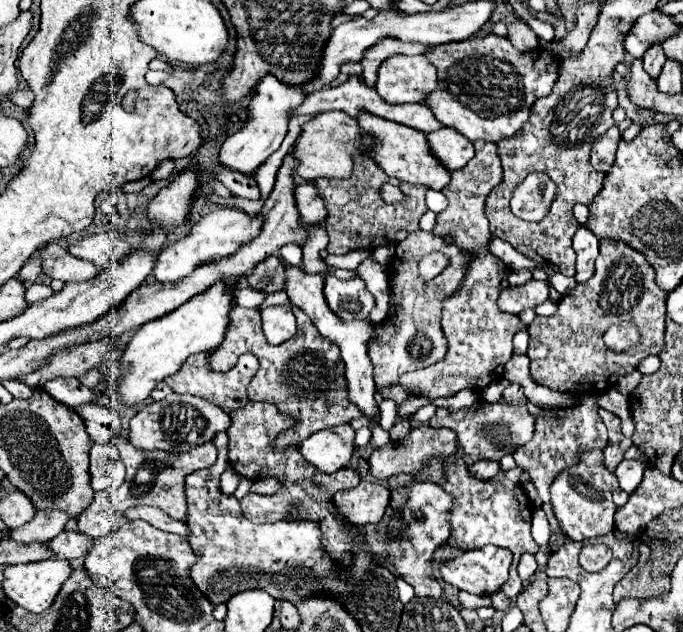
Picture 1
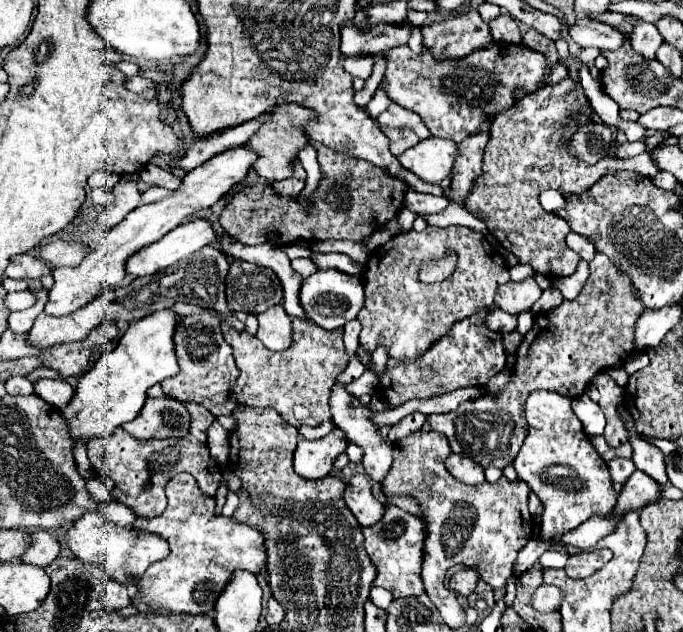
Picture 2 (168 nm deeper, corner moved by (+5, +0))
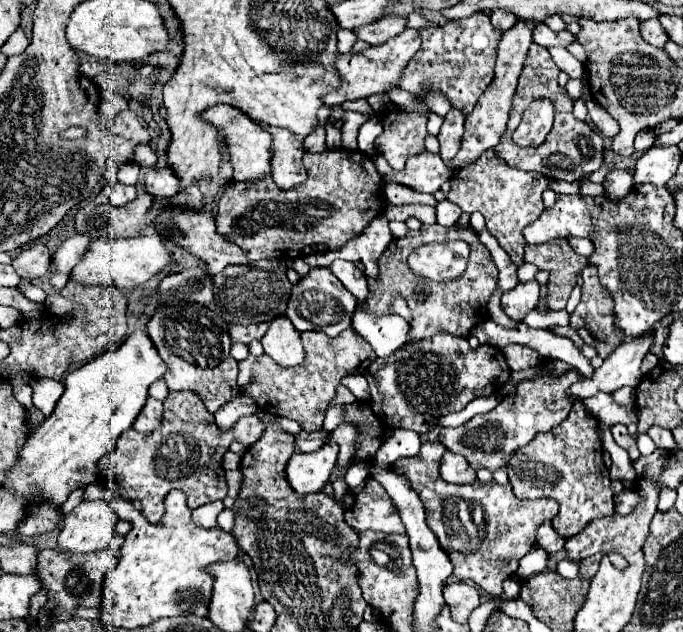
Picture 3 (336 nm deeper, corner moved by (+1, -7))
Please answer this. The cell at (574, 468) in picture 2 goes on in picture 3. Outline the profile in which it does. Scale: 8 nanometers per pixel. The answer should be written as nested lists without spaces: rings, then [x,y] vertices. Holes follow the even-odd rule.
[[[575,402],[569,416],[559,426],[535,436],[531,444],[519,448],[519,452],[515,452],[511,458],[511,464],[507,464],[507,474],[515,496],[523,500],[557,500],[559,512],[551,522],[555,532],[563,538],[579,534],[595,518],[615,514],[611,478],[603,464],[603,448],[597,434],[597,424],[583,402]]]

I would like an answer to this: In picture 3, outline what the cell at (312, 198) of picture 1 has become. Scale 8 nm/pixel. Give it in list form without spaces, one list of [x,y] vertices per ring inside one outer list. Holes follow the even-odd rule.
[[[263,124],[273,134],[275,140],[275,160],[273,162],[273,180],[281,190],[291,190],[307,180],[307,170],[301,162],[303,142],[287,132],[285,128],[271,128]]]

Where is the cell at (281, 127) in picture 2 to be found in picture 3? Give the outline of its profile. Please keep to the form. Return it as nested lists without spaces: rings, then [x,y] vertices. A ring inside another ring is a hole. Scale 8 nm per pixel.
[[[217,104],[203,112],[203,118],[215,124],[221,132],[221,138],[225,140],[229,148],[229,160],[233,166],[233,180],[237,182],[251,182],[265,176],[271,176],[271,158],[273,158],[273,136],[263,130],[257,122],[253,122],[249,116],[245,116],[241,110],[231,108],[227,104]]]

